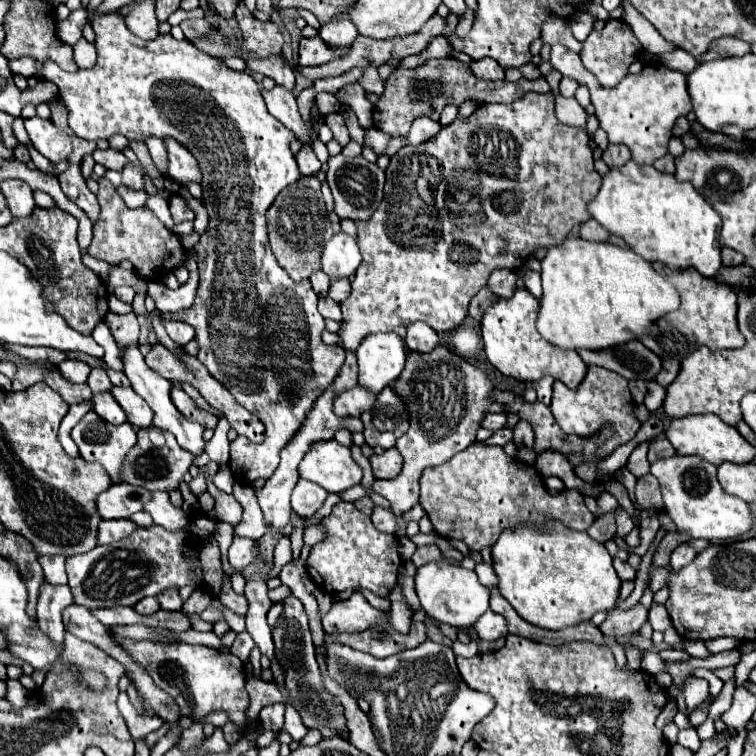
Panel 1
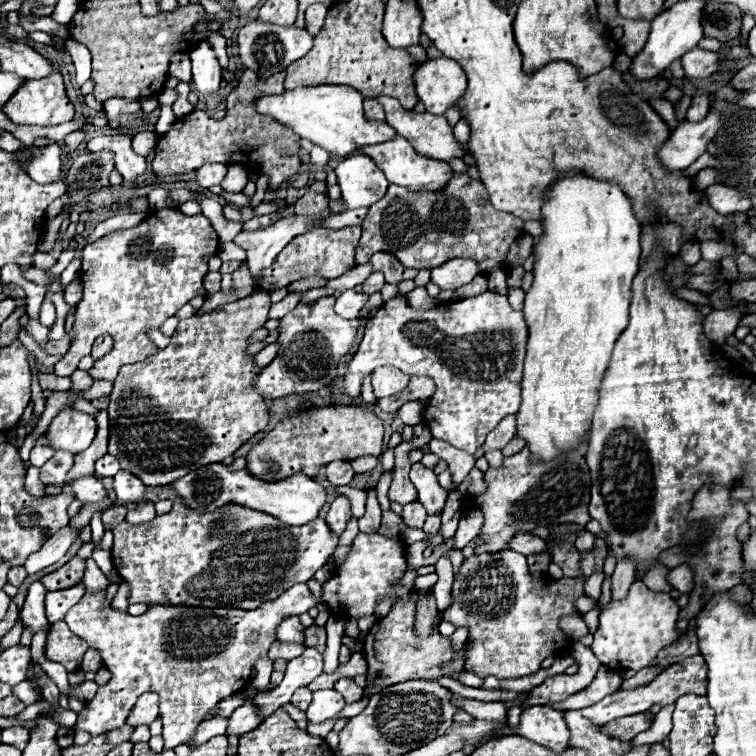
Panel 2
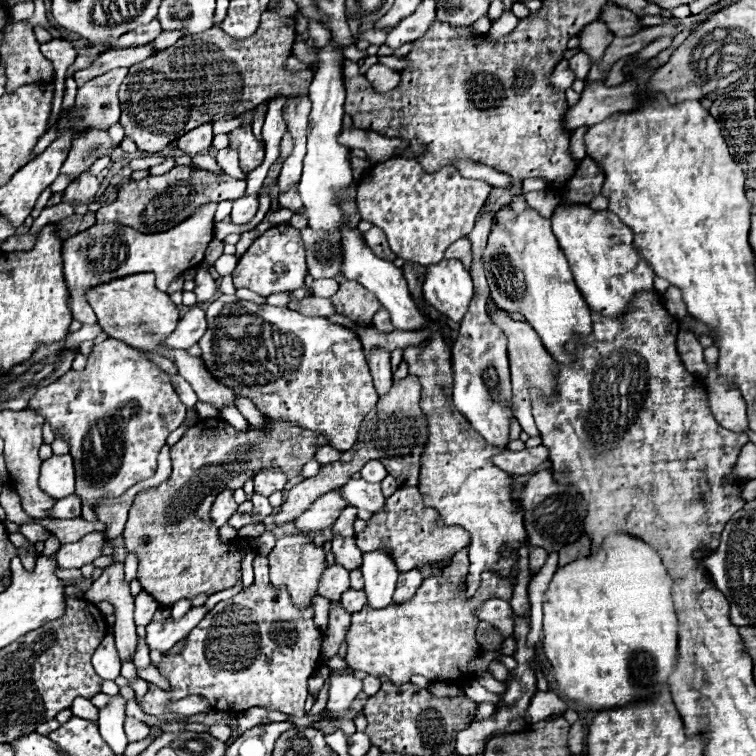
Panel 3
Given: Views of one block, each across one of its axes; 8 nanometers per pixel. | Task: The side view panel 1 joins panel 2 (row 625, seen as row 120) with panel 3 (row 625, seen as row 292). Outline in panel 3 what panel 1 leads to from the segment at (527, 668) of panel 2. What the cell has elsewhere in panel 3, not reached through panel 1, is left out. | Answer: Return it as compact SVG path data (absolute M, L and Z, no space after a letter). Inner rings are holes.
M460 550L444 568L434 570L434 576L426 578L416 596L402 604L392 604L380 610L364 606L352 614L352 624L346 634L346 662L352 670L362 670L372 676L386 676L392 684L406 684L410 676L420 674L432 682L468 682L474 680L468 672L468 662L480 656L480 644L474 638L476 622L474 608L490 598L512 598L512 580L494 572L482 574L482 584L468 600L458 596L458 586L468 572L468 550ZM438 572L438 576L436 576ZM468 616L472 616L472 628L468 628ZM456 672L456 674L452 674Z

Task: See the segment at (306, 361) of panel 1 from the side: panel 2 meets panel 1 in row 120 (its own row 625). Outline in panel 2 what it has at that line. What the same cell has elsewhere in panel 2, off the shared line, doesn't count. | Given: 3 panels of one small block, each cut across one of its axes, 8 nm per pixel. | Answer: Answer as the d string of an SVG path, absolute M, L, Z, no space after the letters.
M306 583L288 588L276 600L264 602L256 610L240 610L240 608L196 608L196 606L150 606L142 616L122 614L104 606L104 592L100 594L84 594L82 600L72 606L66 614L66 624L70 630L88 642L90 648L96 648L102 654L102 662L110 668L112 678L108 684L100 686L96 696L84 704L78 714L78 722L74 724L74 732L84 730L92 736L104 734L108 730L116 730L124 726L130 712L144 692L156 692L160 696L160 710L164 720L164 748L176 748L192 738L196 726L204 720L204 714L214 708L224 698L242 690L246 680L250 678L252 666L256 660L266 658L270 646L278 640L276 626L280 626L280 618L288 618L292 614L308 612L318 602L314 600Z

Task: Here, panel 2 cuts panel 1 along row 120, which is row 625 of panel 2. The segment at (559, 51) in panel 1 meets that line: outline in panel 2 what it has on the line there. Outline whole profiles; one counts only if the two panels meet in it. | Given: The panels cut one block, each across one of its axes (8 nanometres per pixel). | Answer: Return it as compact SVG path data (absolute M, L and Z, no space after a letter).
M634 582L626 598L610 602L606 610L600 612L600 626L594 634L592 652L608 668L632 668L638 672L646 668L662 648L670 646L680 638L680 634L676 632L678 612L680 608L670 598L670 594L652 592L644 586L644 582Z

